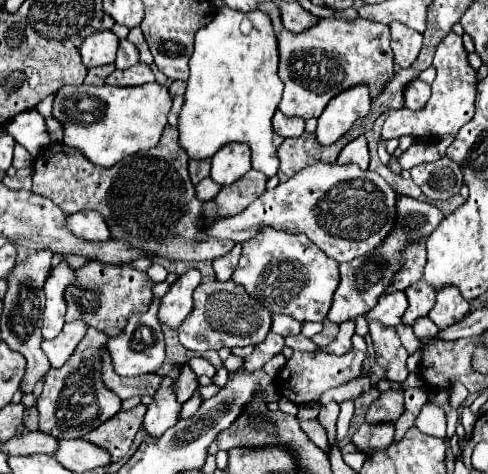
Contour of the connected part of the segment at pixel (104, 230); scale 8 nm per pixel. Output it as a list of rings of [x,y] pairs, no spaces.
[[[81,211],[75,215],[67,215],[69,229],[77,233],[77,237],[85,237],[87,241],[107,241],[111,237],[105,219],[95,211]]]

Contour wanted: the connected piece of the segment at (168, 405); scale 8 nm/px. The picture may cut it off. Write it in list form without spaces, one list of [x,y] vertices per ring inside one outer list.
[[[179,365],[173,367],[167,375],[163,375],[163,381],[153,395],[153,401],[147,405],[145,429],[153,437],[159,437],[161,433],[165,433],[165,429],[175,425],[179,419],[181,403],[177,403],[175,389],[173,389],[177,377],[179,377]]]

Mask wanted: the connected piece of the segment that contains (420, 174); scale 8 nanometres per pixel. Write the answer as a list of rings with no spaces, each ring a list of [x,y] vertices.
[[[441,157],[435,163],[423,163],[413,167],[411,179],[421,187],[429,199],[449,199],[459,193],[463,183],[461,167],[449,157]]]

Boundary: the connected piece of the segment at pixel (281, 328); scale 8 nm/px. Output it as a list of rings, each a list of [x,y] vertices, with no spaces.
[[[273,315],[273,333],[279,333],[281,337],[287,335],[299,335],[301,333],[301,321],[289,317],[289,315]]]

